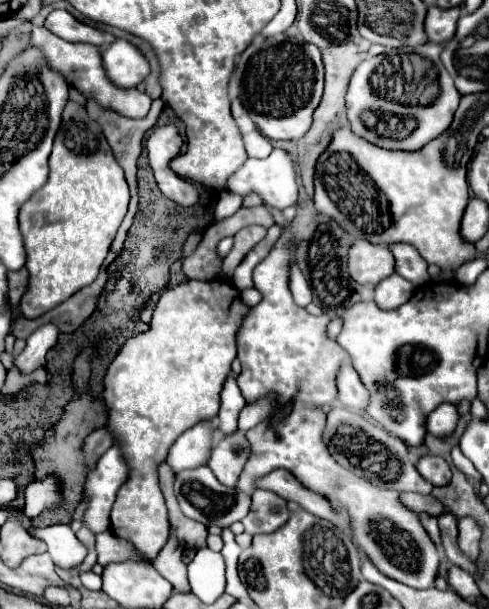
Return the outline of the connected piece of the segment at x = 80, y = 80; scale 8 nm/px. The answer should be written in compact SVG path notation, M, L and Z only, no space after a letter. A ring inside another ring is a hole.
M34 27L28 47L40 49L42 55L44 55L44 61L48 63L48 67L58 71L66 79L66 83L70 87L78 89L86 99L88 97L96 97L96 101L100 101L100 105L104 105L104 109L116 109L116 113L124 113L124 117L138 119L138 117L148 115L152 99L146 93L138 91L138 89L126 89L126 91L124 89L116 89L108 81L108 77L104 73L104 67L102 67L102 59L100 59L100 49L96 49L94 45L68 43L68 41L56 37L52 31L44 29L44 27Z

